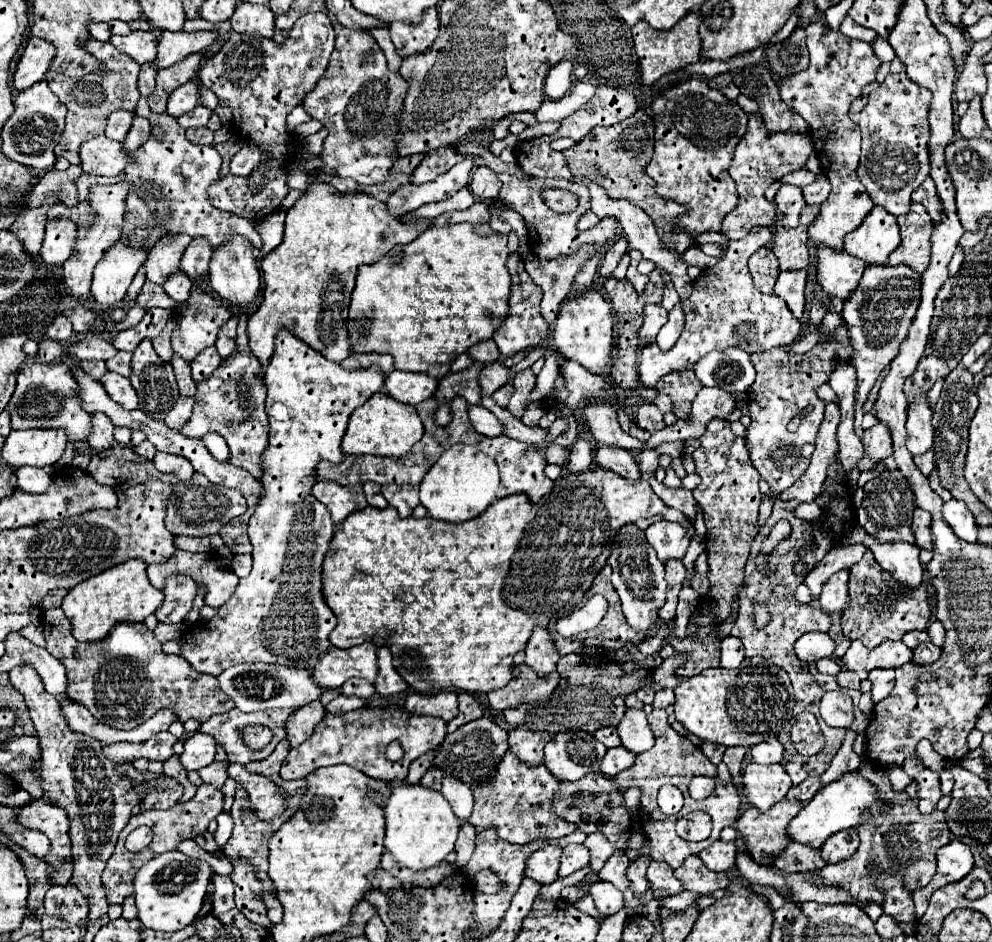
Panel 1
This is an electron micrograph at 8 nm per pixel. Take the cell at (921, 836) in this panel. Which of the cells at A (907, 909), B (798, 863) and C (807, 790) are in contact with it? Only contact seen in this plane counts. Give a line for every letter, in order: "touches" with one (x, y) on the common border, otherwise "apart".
A: touches (883, 888)
B: touches (817, 868)
C: apart

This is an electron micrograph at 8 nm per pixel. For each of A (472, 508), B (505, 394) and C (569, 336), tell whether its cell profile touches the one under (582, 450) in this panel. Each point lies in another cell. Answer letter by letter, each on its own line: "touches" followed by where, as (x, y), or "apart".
A: apart
B: apart
C: apart

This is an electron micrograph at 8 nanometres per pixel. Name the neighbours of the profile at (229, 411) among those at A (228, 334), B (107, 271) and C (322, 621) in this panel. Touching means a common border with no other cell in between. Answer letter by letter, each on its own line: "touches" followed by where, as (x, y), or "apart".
A: touches (235, 339)
B: apart
C: touches (268, 425)

